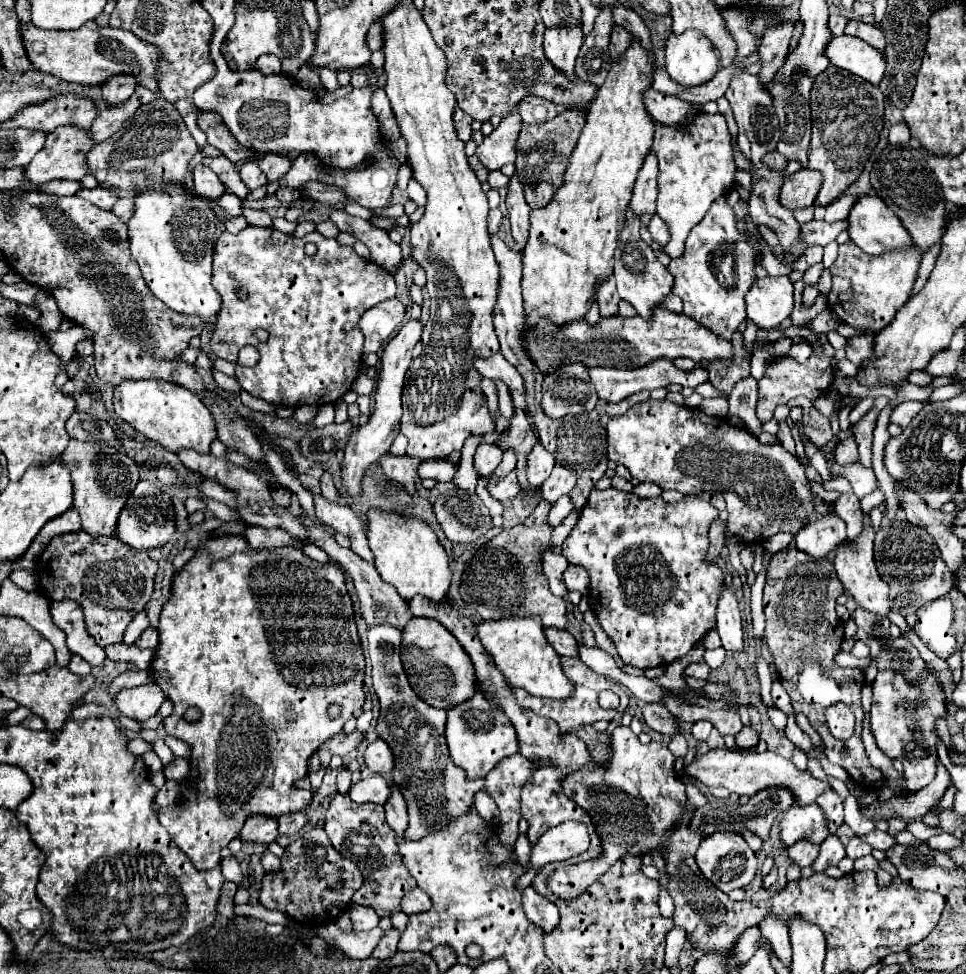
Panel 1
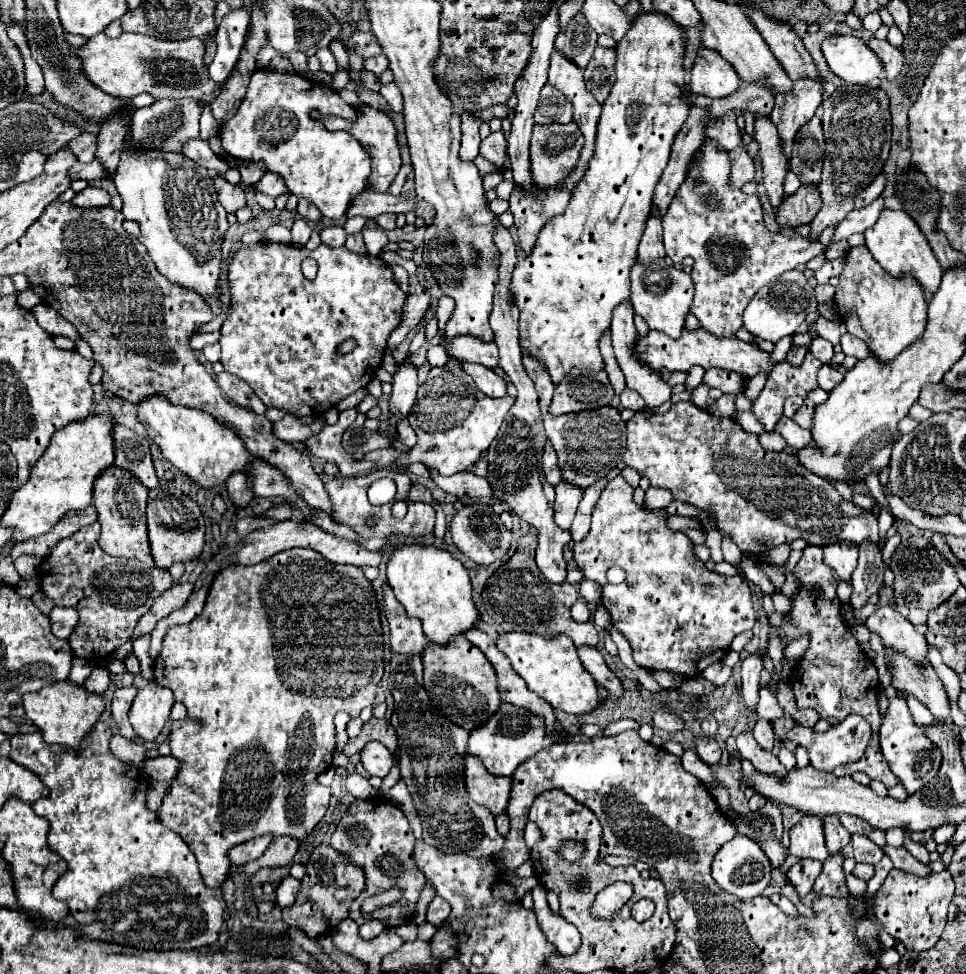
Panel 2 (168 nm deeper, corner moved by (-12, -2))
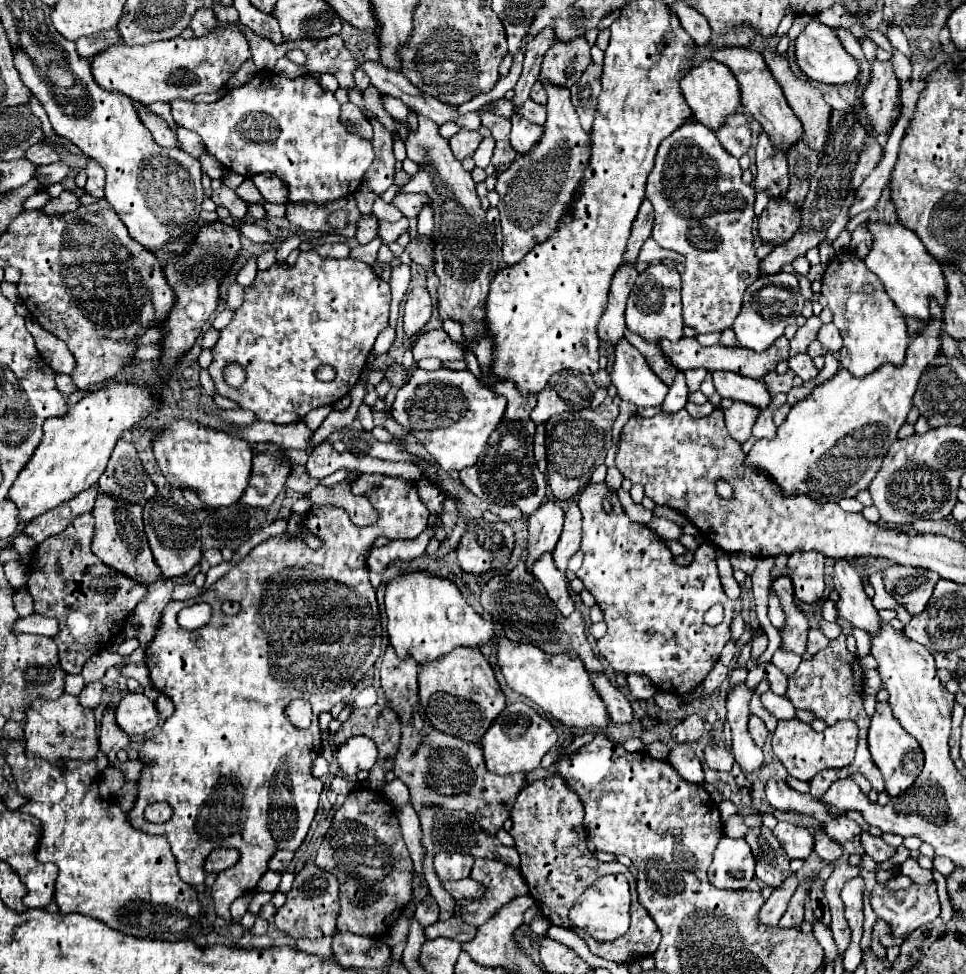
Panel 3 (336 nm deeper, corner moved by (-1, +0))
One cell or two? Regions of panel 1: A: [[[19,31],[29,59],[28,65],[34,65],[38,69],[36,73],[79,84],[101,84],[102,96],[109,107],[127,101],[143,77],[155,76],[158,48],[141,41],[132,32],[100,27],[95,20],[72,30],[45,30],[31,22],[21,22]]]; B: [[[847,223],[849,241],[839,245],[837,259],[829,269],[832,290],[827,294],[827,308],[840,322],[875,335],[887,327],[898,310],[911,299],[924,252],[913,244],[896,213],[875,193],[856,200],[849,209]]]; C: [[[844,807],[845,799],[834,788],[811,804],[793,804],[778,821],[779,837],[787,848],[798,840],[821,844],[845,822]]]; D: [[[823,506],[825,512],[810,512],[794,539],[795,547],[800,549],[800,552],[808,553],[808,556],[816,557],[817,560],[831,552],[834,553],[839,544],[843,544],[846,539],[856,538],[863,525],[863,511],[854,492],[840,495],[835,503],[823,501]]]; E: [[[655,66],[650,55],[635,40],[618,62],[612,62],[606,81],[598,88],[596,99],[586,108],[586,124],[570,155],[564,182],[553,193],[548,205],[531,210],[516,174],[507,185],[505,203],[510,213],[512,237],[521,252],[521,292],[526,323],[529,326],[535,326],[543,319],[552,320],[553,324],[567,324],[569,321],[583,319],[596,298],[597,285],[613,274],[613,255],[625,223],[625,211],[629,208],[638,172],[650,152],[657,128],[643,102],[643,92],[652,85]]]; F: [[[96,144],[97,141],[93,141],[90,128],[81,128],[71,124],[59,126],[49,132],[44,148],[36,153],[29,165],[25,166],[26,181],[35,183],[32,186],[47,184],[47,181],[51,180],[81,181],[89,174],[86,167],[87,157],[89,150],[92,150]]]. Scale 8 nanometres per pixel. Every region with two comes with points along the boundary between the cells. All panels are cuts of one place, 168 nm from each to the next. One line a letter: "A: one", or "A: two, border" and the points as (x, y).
A: two, border (138, 82), (132, 75), (119, 73), (110, 76), (101, 84)
B: two, border (849, 240), (870, 255), (878, 255), (893, 248), (912, 244)
C: two, border (816, 802), (823, 813), (829, 833)
D: two, border (833, 503), (835, 512), (845, 524), (847, 538)
E: two, border (531, 210), (529, 212), (528, 235), (522, 252)
F: one

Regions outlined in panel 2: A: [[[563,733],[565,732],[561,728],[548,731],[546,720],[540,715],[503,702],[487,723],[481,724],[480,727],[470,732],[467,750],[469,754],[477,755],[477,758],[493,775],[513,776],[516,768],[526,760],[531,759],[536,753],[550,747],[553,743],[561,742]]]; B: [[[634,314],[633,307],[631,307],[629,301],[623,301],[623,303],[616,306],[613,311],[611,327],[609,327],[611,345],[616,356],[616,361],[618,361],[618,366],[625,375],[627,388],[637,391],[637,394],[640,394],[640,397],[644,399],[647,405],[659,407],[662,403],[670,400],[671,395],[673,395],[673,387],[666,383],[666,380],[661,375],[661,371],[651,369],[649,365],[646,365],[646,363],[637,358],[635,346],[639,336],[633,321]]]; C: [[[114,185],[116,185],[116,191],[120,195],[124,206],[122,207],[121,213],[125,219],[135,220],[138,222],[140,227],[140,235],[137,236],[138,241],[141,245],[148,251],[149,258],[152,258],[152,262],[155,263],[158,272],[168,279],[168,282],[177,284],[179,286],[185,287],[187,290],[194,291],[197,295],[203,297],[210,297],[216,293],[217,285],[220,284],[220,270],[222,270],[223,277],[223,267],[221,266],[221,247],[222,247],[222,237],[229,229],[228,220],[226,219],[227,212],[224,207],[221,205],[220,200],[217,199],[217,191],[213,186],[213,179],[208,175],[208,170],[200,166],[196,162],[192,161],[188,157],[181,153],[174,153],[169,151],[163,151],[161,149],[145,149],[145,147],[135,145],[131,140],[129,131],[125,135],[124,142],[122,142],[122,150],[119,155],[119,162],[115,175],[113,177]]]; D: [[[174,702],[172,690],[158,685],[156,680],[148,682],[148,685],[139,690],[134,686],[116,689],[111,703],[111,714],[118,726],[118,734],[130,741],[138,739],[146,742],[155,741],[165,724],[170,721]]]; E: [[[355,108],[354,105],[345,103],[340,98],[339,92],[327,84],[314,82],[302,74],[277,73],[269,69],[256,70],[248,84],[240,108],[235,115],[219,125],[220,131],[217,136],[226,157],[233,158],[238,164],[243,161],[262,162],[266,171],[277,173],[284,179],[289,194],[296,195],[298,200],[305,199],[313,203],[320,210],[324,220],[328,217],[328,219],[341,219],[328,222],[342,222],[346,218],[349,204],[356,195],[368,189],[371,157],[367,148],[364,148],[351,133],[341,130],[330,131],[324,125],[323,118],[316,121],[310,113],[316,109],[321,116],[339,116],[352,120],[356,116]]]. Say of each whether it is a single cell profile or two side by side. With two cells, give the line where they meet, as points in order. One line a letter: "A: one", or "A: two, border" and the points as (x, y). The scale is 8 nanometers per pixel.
A: one
B: one
C: one
D: two, border (137, 690), (128, 711), (128, 722), (138, 738)
E: one

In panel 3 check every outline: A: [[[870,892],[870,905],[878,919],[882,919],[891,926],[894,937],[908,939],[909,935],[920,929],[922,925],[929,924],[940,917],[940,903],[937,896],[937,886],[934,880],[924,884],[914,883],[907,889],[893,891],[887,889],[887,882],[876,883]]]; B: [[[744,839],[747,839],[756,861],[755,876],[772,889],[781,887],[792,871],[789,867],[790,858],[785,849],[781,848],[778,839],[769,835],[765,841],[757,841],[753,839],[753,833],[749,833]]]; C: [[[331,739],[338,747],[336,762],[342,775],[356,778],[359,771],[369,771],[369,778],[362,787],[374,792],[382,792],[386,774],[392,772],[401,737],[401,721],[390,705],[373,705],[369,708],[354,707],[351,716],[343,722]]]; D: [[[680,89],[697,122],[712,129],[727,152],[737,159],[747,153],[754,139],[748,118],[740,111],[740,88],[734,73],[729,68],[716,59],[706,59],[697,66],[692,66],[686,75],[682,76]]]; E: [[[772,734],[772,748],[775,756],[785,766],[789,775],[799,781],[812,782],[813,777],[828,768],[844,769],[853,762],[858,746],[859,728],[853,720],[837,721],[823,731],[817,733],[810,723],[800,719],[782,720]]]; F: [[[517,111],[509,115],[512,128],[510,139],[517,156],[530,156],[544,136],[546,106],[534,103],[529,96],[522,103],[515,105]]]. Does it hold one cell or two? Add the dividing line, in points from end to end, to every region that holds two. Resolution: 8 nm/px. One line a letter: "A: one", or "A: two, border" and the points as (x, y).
A: one
B: one
C: two, border (338, 747), (352, 736), (368, 736), (377, 749), (375, 764), (369, 771)
D: two, border (739, 111), (730, 113), (713, 131)
E: one
F: two, border (514, 114), (523, 116), (531, 122), (543, 126)

